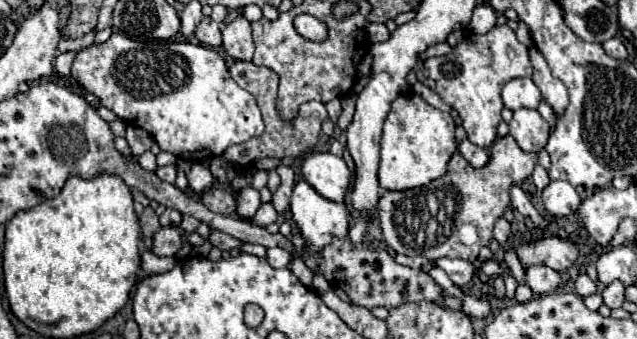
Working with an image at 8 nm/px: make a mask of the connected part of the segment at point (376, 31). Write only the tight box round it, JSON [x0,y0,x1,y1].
[366,24,390,42]

